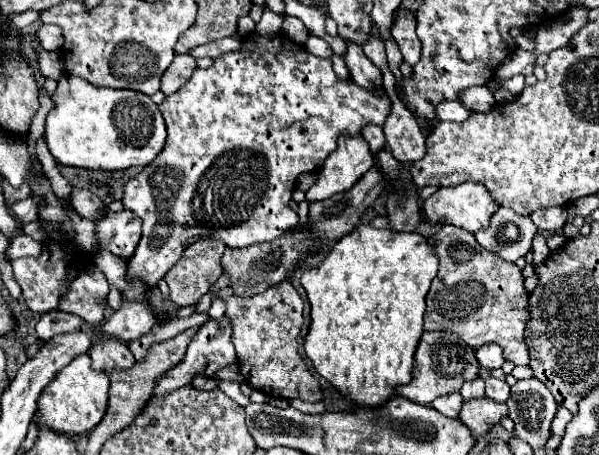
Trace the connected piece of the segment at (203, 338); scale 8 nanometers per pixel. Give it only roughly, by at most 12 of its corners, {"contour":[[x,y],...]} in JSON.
{"contour":[[209,319],[191,339],[185,359],[153,395],[169,393],[195,375],[233,363],[233,325]]}

